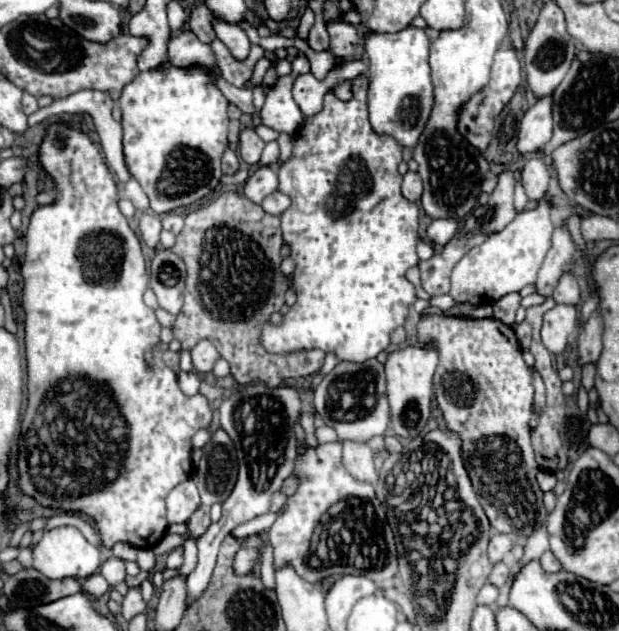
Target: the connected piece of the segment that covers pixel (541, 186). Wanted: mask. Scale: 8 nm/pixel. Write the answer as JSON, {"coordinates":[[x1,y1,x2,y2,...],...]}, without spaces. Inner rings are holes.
{"coordinates":[[529,159,521,171,521,183,525,187,525,193,535,203,547,195,549,179,551,179,551,175,549,175,543,159]]}

